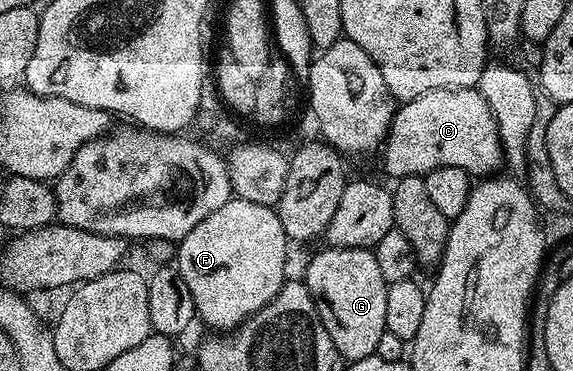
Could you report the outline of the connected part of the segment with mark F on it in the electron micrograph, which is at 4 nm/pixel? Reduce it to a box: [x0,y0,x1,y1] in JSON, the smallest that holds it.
[177,198,289,330]

